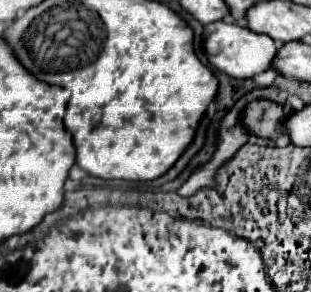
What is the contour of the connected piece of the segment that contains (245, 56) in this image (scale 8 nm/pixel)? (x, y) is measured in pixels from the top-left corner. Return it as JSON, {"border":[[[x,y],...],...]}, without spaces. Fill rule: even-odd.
{"border":[[[219,21],[219,23],[211,23],[205,27],[205,51],[207,51],[207,59],[219,71],[235,79],[253,79],[255,75],[273,69],[273,59],[277,55],[277,47],[271,37],[253,33],[229,21]]]}

